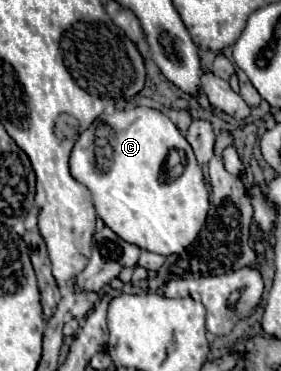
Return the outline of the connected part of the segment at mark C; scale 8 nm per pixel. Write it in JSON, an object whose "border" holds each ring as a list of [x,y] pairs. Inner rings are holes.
{"border":[[[139,105],[99,115],[73,145],[69,169],[91,191],[95,211],[105,225],[141,249],[159,255],[179,253],[205,225],[209,191],[201,167],[177,125],[157,109]],[[171,149],[185,153],[185,163],[179,163],[181,169],[173,163],[173,179],[167,179],[165,163]]]}

